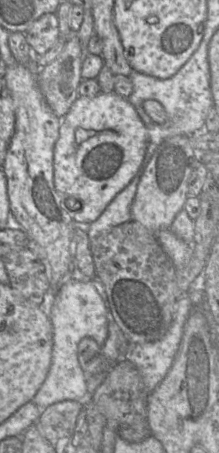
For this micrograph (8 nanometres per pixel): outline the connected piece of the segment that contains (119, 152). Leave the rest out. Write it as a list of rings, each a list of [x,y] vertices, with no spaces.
[[[99,92],[91,97],[78,96],[61,121],[53,159],[55,189],[81,204],[79,210],[67,211],[76,225],[90,225],[97,220],[112,199],[131,182],[143,161],[146,146],[146,124],[127,98],[115,92]]]

